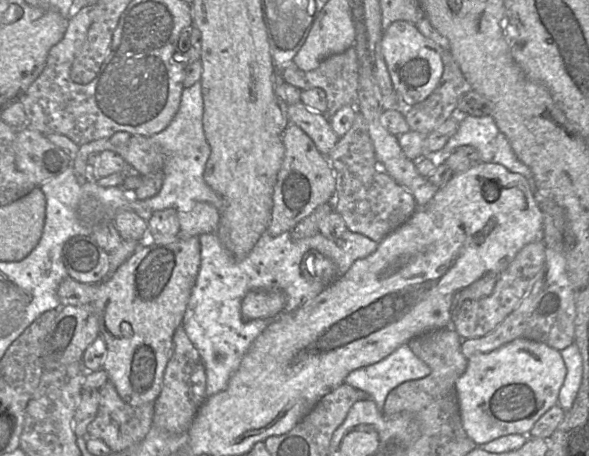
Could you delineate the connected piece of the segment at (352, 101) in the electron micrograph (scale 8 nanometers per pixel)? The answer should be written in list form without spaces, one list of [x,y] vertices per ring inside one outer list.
[[[354,46],[342,53],[334,54],[326,58],[316,69],[304,71],[294,62],[291,62],[282,71],[282,80],[301,90],[321,88],[326,93],[327,111],[324,115],[329,119],[340,108],[346,105],[355,106],[358,100],[359,86],[359,59]]]

